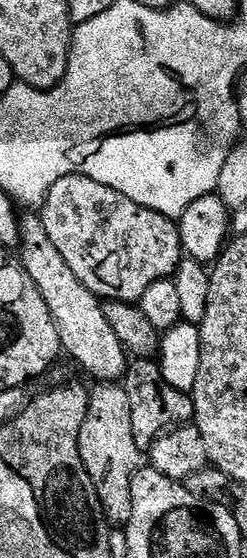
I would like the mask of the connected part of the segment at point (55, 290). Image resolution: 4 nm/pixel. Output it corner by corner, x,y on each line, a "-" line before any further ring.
23,214
20,222
20,262
28,277
36,281
36,289
40,289
40,297
44,297
44,305
48,305
52,313
63,352
67,356
70,354
92,378
98,379
94,381
118,383
126,373
128,352
120,345
112,325
108,325
108,320
104,318
103,300
97,299
91,291
84,289
84,285
80,285
80,277
76,277
76,273
72,273
72,268
64,262
64,257
60,257
37,214

